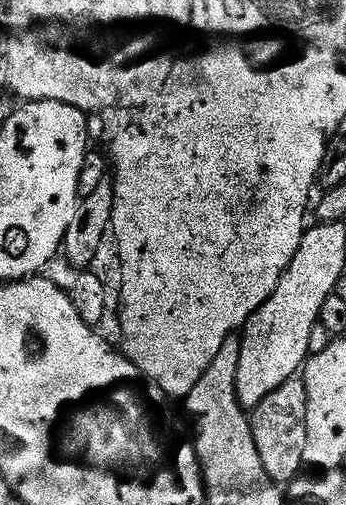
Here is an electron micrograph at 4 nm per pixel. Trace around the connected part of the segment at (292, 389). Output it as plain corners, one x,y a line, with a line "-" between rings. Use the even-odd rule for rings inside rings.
295,378
272,390
260,406
249,413
252,438
256,438
256,450
260,450
260,462
279,486
289,486
304,472
304,446
308,442
308,390
305,379

